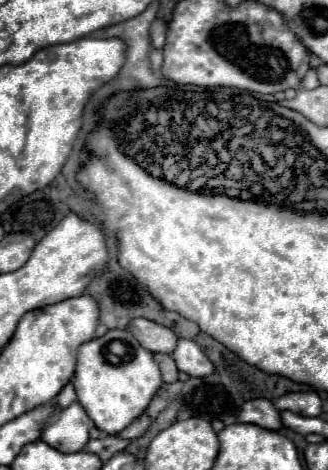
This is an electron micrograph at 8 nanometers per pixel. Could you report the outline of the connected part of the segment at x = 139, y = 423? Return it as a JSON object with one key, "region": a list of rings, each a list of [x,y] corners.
{"region":[[[141,415],[141,417],[137,417],[129,427],[125,427],[121,433],[117,433],[121,439],[137,439],[137,437],[141,437],[147,429],[149,429],[149,423],[151,423],[151,417],[147,417],[147,415]]]}

